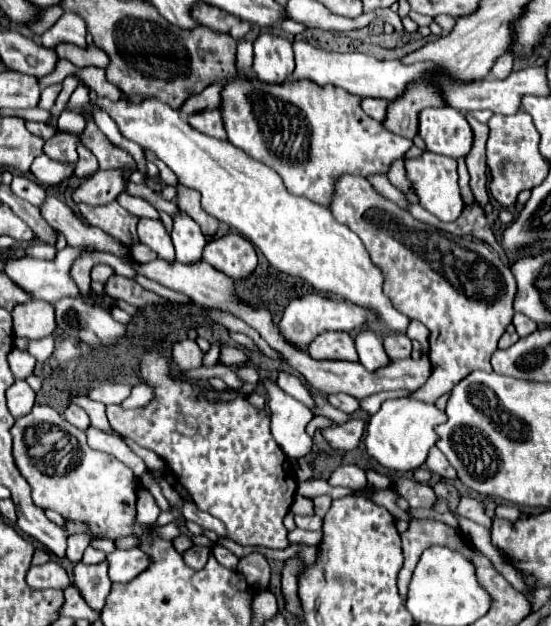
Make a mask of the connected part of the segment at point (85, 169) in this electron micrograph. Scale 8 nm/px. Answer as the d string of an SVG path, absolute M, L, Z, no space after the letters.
M78 144L78 154L80 154L80 160L78 160L78 164L74 166L74 174L76 174L78 178L88 178L88 176L92 176L92 174L98 170L98 160L96 160L96 156L94 156L86 146L82 146L82 144Z

